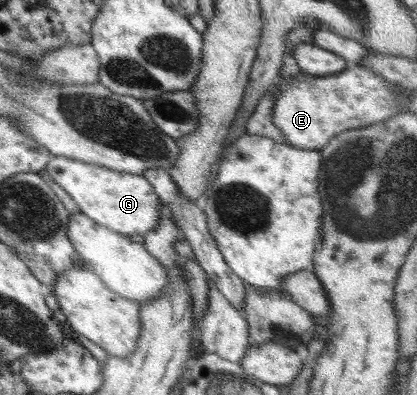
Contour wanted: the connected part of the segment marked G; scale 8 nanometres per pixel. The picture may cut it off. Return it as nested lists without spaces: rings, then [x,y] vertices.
[[[64,156],[54,157],[48,163],[48,173],[78,205],[83,215],[119,235],[143,236],[157,227],[160,201],[142,174],[119,172]]]

